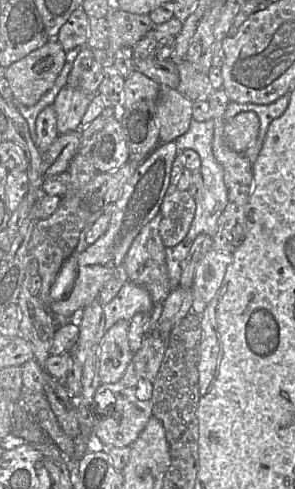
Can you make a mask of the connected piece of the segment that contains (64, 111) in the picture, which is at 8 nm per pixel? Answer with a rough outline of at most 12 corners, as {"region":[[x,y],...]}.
{"region":[[65,85],[53,103],[59,134],[81,129],[93,95]]}

